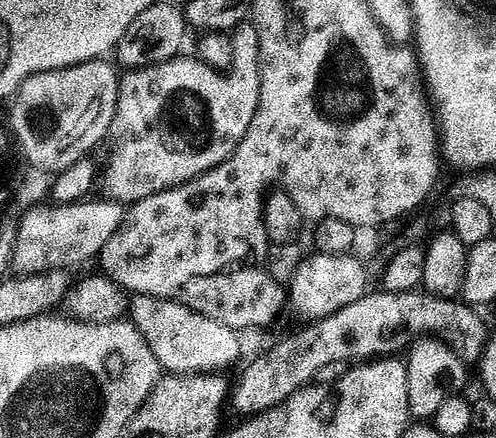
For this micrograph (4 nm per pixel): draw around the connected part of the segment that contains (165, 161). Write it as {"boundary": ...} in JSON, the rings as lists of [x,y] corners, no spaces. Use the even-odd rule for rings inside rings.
{"boundary":[[[255,42],[250,44],[251,46],[249,48],[249,56],[247,53],[243,52],[243,50],[237,50],[235,52],[234,64],[231,71],[228,74],[226,74],[224,71],[217,71],[215,69],[212,69],[211,66],[205,65],[203,61],[194,58],[192,55],[189,55],[189,57],[188,54],[182,54],[178,56],[177,59],[168,60],[167,62],[163,62],[159,66],[151,66],[150,68],[140,68],[126,71],[124,75],[120,77],[119,102],[117,103],[117,117],[115,117],[115,119],[113,120],[113,129],[111,131],[111,144],[113,140],[113,156],[109,160],[109,165],[107,165],[105,168],[105,178],[103,180],[103,186],[100,192],[100,195],[104,197],[104,199],[112,200],[118,204],[124,204],[126,206],[132,206],[134,204],[139,203],[140,200],[146,200],[147,198],[151,198],[157,192],[166,192],[167,190],[171,190],[172,188],[178,188],[179,186],[183,186],[184,184],[189,184],[192,180],[198,180],[198,178],[205,175],[206,172],[211,172],[213,171],[213,169],[218,168],[219,165],[224,164],[225,161],[228,160],[229,157],[237,151],[238,146],[241,145],[241,140],[247,134],[247,130],[249,129],[249,127],[251,126],[251,122],[255,118],[255,114],[257,113],[257,107],[259,106],[259,98],[261,97],[261,47],[259,44]],[[180,124],[182,124],[182,126],[185,127],[185,132],[187,135],[194,136],[194,140],[192,140],[192,138],[189,136],[161,136],[164,134],[165,131],[168,130],[168,128],[177,128],[180,126]]]}

